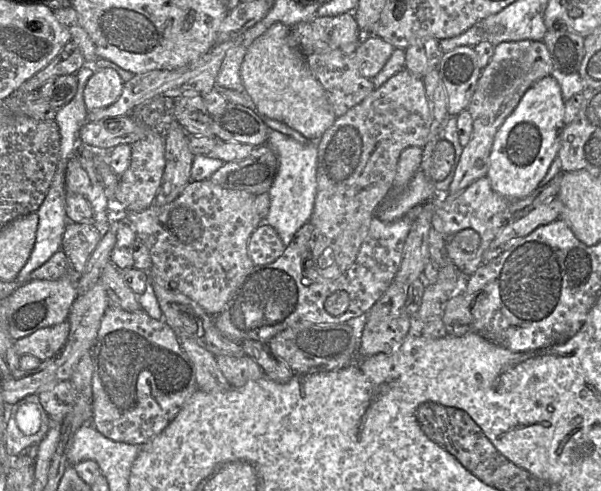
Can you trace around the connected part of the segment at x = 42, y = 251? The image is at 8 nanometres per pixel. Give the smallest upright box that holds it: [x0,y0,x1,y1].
[16,156,69,285]

